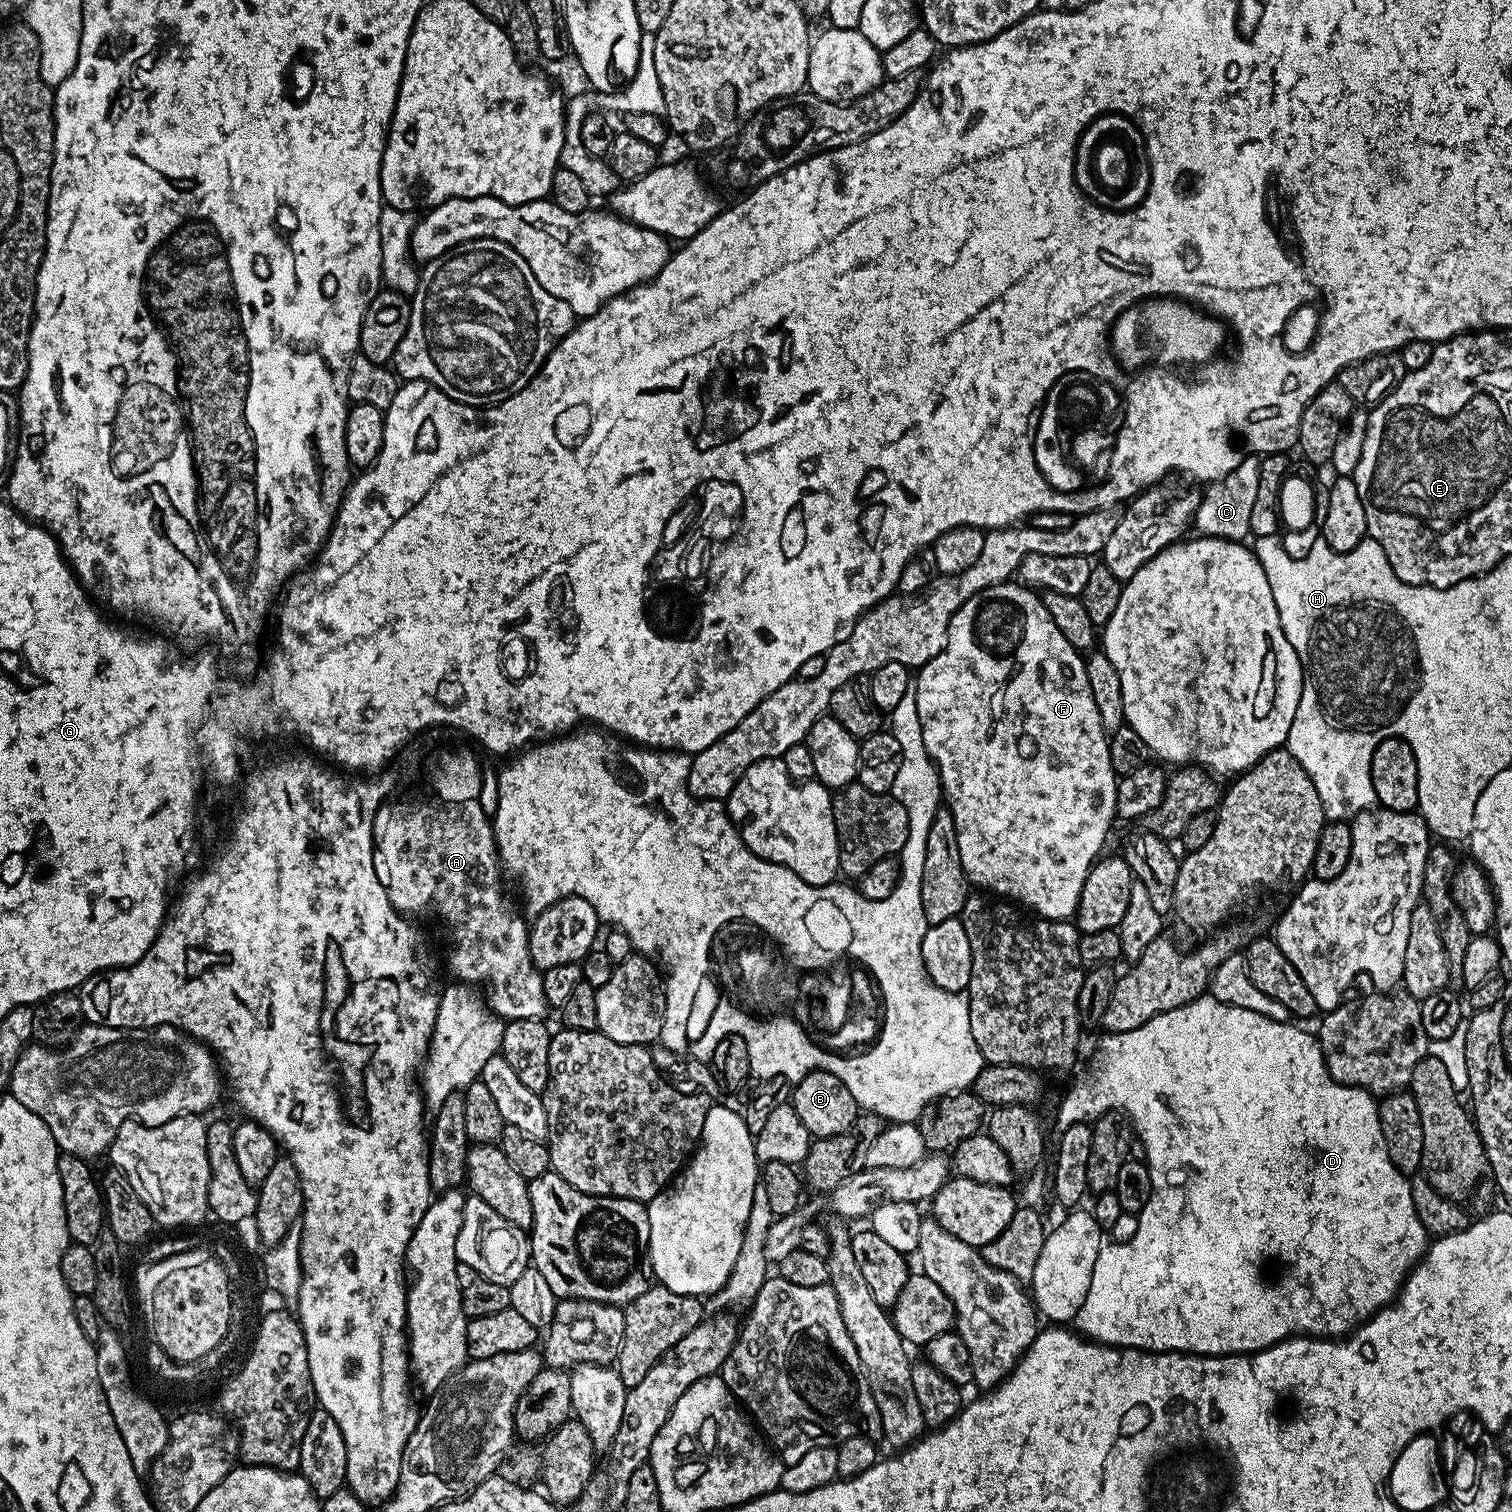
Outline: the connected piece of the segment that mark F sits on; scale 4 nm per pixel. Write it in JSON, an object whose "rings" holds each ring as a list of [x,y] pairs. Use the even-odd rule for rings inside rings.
{"rings":[[[1005,582],[990,586],[974,594],[974,598],[962,602],[962,606],[948,623],[946,646],[930,662],[923,664],[914,676],[918,718],[922,722],[922,742],[926,742],[926,750],[936,763],[942,796],[954,818],[958,854],[962,858],[962,870],[968,876],[969,885],[976,887],[977,884],[980,887],[977,889],[985,893],[1007,898],[1025,909],[1033,908],[1028,910],[1046,920],[1068,920],[1075,917],[1082,886],[1086,882],[1089,870],[1105,851],[1104,839],[1112,828],[1112,820],[1117,819],[1118,777],[1110,762],[1109,733],[1103,728],[1102,719],[1094,704],[1094,696],[1091,694],[1090,683],[1087,682],[1085,661],[1078,649],[1070,646],[1066,638],[1062,638],[1062,630],[1054,626],[1054,618],[1050,618],[1043,599],[1033,589],[1020,582]]]}

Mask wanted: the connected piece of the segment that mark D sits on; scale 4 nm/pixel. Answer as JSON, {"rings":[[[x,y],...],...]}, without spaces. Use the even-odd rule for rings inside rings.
{"rings":[[[1205,994],[1205,995],[1202,995],[1202,996],[1199,996],[1199,998],[1197,998],[1197,999],[1196,999],[1196,1000],[1192,1000],[1192,1001],[1191,1001],[1191,1002],[1189,1002],[1189,1004],[1183,1004],[1183,1006],[1181,1006],[1181,1008],[1175,1008],[1175,1009],[1174,1009],[1174,1010],[1166,1010],[1166,1011],[1165,1011],[1165,1012],[1160,1012],[1160,1013],[1158,1013],[1158,1015],[1156,1015],[1156,1016],[1155,1016],[1155,1017],[1154,1017],[1154,1018],[1150,1018],[1150,1019],[1149,1019],[1149,1020],[1147,1020],[1147,1021],[1146,1021],[1146,1022],[1142,1022],[1142,1026],[1138,1026],[1138,1027],[1137,1027],[1137,1028],[1135,1028],[1135,1029],[1134,1029],[1134,1030],[1126,1030],[1126,1031],[1125,1031],[1125,1032],[1110,1032],[1110,1033],[1107,1033],[1107,1034],[1104,1034],[1104,1035],[1101,1035],[1101,1037],[1102,1037],[1102,1038],[1101,1038],[1101,1040],[1100,1040],[1100,1049],[1098,1049],[1098,1050],[1097,1050],[1097,1052],[1096,1052],[1096,1061],[1094,1061],[1094,1062],[1093,1062],[1093,1064],[1092,1064],[1092,1069],[1090,1069],[1090,1070],[1089,1070],[1089,1072],[1088,1072],[1088,1076],[1084,1076],[1084,1077],[1082,1077],[1082,1078],[1081,1078],[1081,1080],[1080,1080],[1080,1081],[1078,1081],[1078,1082],[1077,1082],[1077,1084],[1076,1084],[1076,1085],[1074,1085],[1074,1086],[1073,1086],[1073,1088],[1072,1088],[1072,1089],[1070,1089],[1070,1090],[1069,1090],[1069,1092],[1068,1092],[1068,1093],[1066,1093],[1066,1094],[1065,1094],[1065,1096],[1064,1096],[1064,1101],[1062,1101],[1062,1102],[1061,1102],[1061,1104],[1060,1104],[1060,1109],[1058,1109],[1058,1110],[1057,1110],[1057,1112],[1056,1112],[1056,1124],[1057,1124],[1057,1126],[1058,1126],[1058,1127],[1057,1127],[1057,1129],[1060,1129],[1060,1130],[1063,1130],[1063,1129],[1065,1129],[1065,1128],[1069,1128],[1069,1127],[1070,1127],[1070,1126],[1074,1126],[1074,1125],[1075,1125],[1075,1124],[1086,1124],[1086,1123],[1089,1123],[1089,1121],[1091,1121],[1091,1120],[1092,1120],[1092,1119],[1093,1119],[1093,1118],[1095,1118],[1095,1117],[1097,1117],[1097,1116],[1100,1116],[1100,1115],[1102,1115],[1102,1114],[1103,1114],[1103,1113],[1104,1113],[1104,1112],[1114,1112],[1114,1111],[1117,1111],[1117,1112],[1123,1112],[1123,1113],[1124,1113],[1124,1115],[1125,1115],[1125,1116],[1127,1116],[1127,1117],[1128,1117],[1128,1119],[1129,1119],[1129,1121],[1130,1121],[1130,1123],[1131,1123],[1131,1125],[1132,1125],[1132,1127],[1133,1127],[1133,1129],[1134,1129],[1134,1132],[1135,1132],[1135,1135],[1136,1135],[1136,1136],[1137,1136],[1137,1137],[1139,1137],[1139,1138],[1140,1138],[1140,1139],[1141,1139],[1141,1140],[1142,1140],[1142,1143],[1143,1143],[1143,1145],[1144,1145],[1144,1147],[1145,1147],[1145,1148],[1146,1148],[1146,1163],[1147,1163],[1147,1165],[1148,1165],[1148,1169],[1149,1169],[1149,1170],[1150,1170],[1150,1182],[1151,1182],[1151,1183],[1152,1183],[1152,1196],[1151,1196],[1151,1198],[1150,1198],[1150,1199],[1148,1199],[1148,1201],[1147,1201],[1147,1202],[1146,1202],[1146,1206],[1145,1206],[1145,1207],[1144,1207],[1144,1209],[1142,1209],[1142,1211],[1140,1211],[1140,1212],[1139,1212],[1139,1214],[1138,1214],[1138,1215],[1139,1215],[1139,1218],[1140,1218],[1140,1221],[1139,1221],[1139,1222],[1138,1222],[1138,1234],[1134,1234],[1134,1238],[1130,1238],[1130,1242],[1126,1242],[1126,1243],[1125,1243],[1125,1244],[1116,1244],[1116,1245],[1115,1245],[1115,1246],[1111,1246],[1111,1247],[1112,1247],[1112,1248],[1108,1248],[1108,1246],[1104,1246],[1104,1247],[1101,1247],[1101,1250],[1100,1250],[1100,1253],[1099,1253],[1099,1254],[1098,1254],[1098,1262],[1094,1262],[1094,1274],[1093,1274],[1093,1275],[1092,1275],[1092,1277],[1091,1277],[1091,1278],[1090,1278],[1090,1290],[1089,1290],[1089,1291],[1088,1291],[1088,1293],[1087,1293],[1087,1294],[1086,1294],[1086,1302],[1085,1302],[1085,1303],[1084,1303],[1084,1305],[1083,1305],[1083,1306],[1081,1306],[1081,1308],[1080,1308],[1080,1309],[1079,1309],[1079,1310],[1078,1310],[1078,1314],[1077,1314],[1077,1315],[1076,1315],[1076,1318],[1075,1318],[1075,1321],[1074,1321],[1074,1328],[1075,1328],[1075,1331],[1076,1331],[1076,1332],[1077,1332],[1077,1333],[1079,1333],[1079,1335],[1081,1335],[1081,1336],[1083,1336],[1083,1337],[1085,1337],[1085,1338],[1087,1338],[1087,1339],[1088,1339],[1088,1340],[1089,1340],[1089,1341],[1092,1341],[1092,1342],[1099,1342],[1099,1343],[1101,1343],[1101,1344],[1108,1344],[1108,1345],[1110,1345],[1110,1346],[1111,1346],[1111,1348],[1137,1348],[1137,1350],[1139,1350],[1139,1351],[1140,1351],[1140,1352],[1182,1352],[1182,1353],[1185,1353],[1185,1354],[1191,1354],[1191,1355],[1194,1355],[1194,1356],[1202,1356],[1202,1357],[1205,1357],[1205,1358],[1227,1358],[1227,1357],[1230,1357],[1230,1356],[1243,1356],[1243,1355],[1245,1355],[1245,1354],[1251,1354],[1251,1353],[1254,1353],[1254,1352],[1261,1352],[1261,1351],[1262,1351],[1262,1350],[1266,1350],[1266,1349],[1267,1349],[1267,1348],[1269,1348],[1269,1347],[1270,1347],[1270,1346],[1274,1346],[1274,1345],[1275,1345],[1275,1344],[1281,1344],[1281,1343],[1282,1343],[1282,1342],[1283,1342],[1283,1341],[1284,1341],[1284,1340],[1291,1340],[1291,1339],[1292,1339],[1292,1337],[1293,1337],[1293,1336],[1310,1336],[1310,1337],[1313,1337],[1313,1338],[1344,1338],[1344,1337],[1347,1337],[1347,1336],[1348,1336],[1348,1335],[1349,1335],[1349,1334],[1351,1334],[1351,1333],[1353,1333],[1353,1332],[1355,1332],[1355,1331],[1356,1331],[1356,1329],[1357,1329],[1357,1328],[1359,1328],[1359,1327],[1360,1327],[1360,1325],[1362,1325],[1362,1324],[1364,1324],[1364,1323],[1365,1323],[1365,1322],[1366,1322],[1366,1321],[1368,1321],[1368,1320],[1370,1320],[1370,1319],[1372,1319],[1372,1317],[1373,1317],[1373,1316],[1375,1316],[1375,1315],[1376,1315],[1376,1313],[1378,1313],[1378,1312],[1381,1312],[1381,1311],[1382,1311],[1382,1309],[1383,1309],[1383,1308],[1386,1308],[1386,1307],[1388,1307],[1388,1305],[1389,1305],[1389,1304],[1391,1304],[1391,1303],[1393,1303],[1393,1301],[1395,1301],[1395,1300],[1396,1300],[1396,1299],[1397,1299],[1397,1297],[1399,1297],[1399,1294],[1400,1294],[1400,1290],[1401,1290],[1401,1288],[1403,1288],[1403,1287],[1404,1287],[1404,1281],[1405,1281],[1405,1280],[1407,1280],[1407,1278],[1408,1278],[1408,1273],[1409,1273],[1409,1272],[1411,1272],[1411,1271],[1412,1271],[1412,1269],[1413,1269],[1413,1268],[1415,1268],[1415,1266],[1416,1266],[1416,1264],[1417,1264],[1417,1263],[1418,1263],[1418,1262],[1419,1262],[1419,1260],[1421,1260],[1421,1259],[1422,1259],[1422,1257],[1423,1257],[1423,1255],[1424,1255],[1424,1253],[1425,1253],[1425,1251],[1426,1251],[1426,1249],[1427,1249],[1427,1247],[1428,1247],[1428,1245],[1429,1245],[1429,1243],[1430,1243],[1430,1233],[1429,1233],[1429,1232],[1427,1232],[1427,1231],[1426,1231],[1426,1229],[1424,1229],[1424,1227],[1423,1227],[1423,1226],[1422,1226],[1422,1222],[1421,1222],[1421,1221],[1420,1221],[1420,1219],[1419,1219],[1419,1218],[1418,1218],[1418,1214],[1417,1214],[1417,1213],[1416,1213],[1416,1211],[1415,1211],[1415,1210],[1414,1210],[1414,1198],[1413,1198],[1413,1197],[1412,1197],[1412,1181],[1411,1181],[1411,1179],[1409,1179],[1409,1177],[1408,1177],[1408,1176],[1407,1176],[1407,1175],[1405,1175],[1405,1173],[1403,1173],[1403,1172],[1399,1172],[1399,1170],[1397,1170],[1397,1169],[1396,1169],[1396,1167],[1395,1167],[1395,1166],[1394,1166],[1394,1162],[1390,1162],[1390,1154],[1389,1154],[1389,1153],[1388,1153],[1388,1151],[1387,1151],[1387,1150],[1386,1150],[1386,1138],[1385,1138],[1385,1137],[1384,1137],[1384,1135],[1383,1135],[1383,1134],[1382,1134],[1382,1126],[1381,1126],[1381,1125],[1380,1125],[1380,1110],[1379,1110],[1379,1107],[1378,1107],[1378,1100],[1377,1100],[1377,1097],[1376,1097],[1376,1096],[1375,1096],[1375,1095],[1373,1095],[1373,1093],[1371,1093],[1371,1092],[1368,1092],[1368,1091],[1366,1091],[1366,1089],[1364,1089],[1364,1088],[1349,1088],[1349,1087],[1348,1087],[1348,1085],[1346,1085],[1346,1084],[1340,1084],[1340,1083],[1338,1083],[1338,1082],[1337,1082],[1337,1080],[1334,1080],[1334,1079],[1332,1079],[1332,1076],[1331,1076],[1331,1075],[1330,1075],[1330,1073],[1329,1073],[1329,1072],[1328,1072],[1328,1067],[1327,1067],[1327,1066],[1326,1066],[1326,1062],[1325,1062],[1325,1061],[1324,1061],[1324,1052],[1323,1052],[1323,1050],[1322,1050],[1322,1049],[1321,1049],[1321,1048],[1320,1048],[1320,1041],[1319,1041],[1319,1039],[1317,1039],[1317,1037],[1316,1037],[1316,1036],[1315,1036],[1315,1035],[1313,1035],[1313,1033],[1312,1033],[1312,1036],[1311,1036],[1311,1034],[1310,1034],[1310,1033],[1308,1033],[1308,1032],[1307,1032],[1307,1030],[1306,1030],[1306,1029],[1304,1029],[1304,1028],[1299,1028],[1299,1026],[1298,1026],[1298,1025],[1296,1025],[1296,1024],[1292,1024],[1292,1023],[1296,1023],[1296,1022],[1285,1022],[1285,1021],[1283,1021],[1283,1020],[1271,1020],[1271,1019],[1270,1019],[1270,1018],[1266,1018],[1266,1017],[1265,1017],[1265,1016],[1263,1016],[1263,1015],[1262,1015],[1262,1014],[1254,1014],[1254,1010],[1242,1010],[1242,1009],[1241,1009],[1241,1008],[1239,1008],[1239,1007],[1238,1007],[1238,1006],[1230,1006],[1230,1005],[1229,1005],[1229,1004],[1227,1004],[1227,1003],[1226,1003],[1226,1002],[1218,1002],[1218,998],[1214,998],[1214,997],[1213,997],[1213,996],[1212,996],[1212,995],[1211,995],[1211,994]]]}

